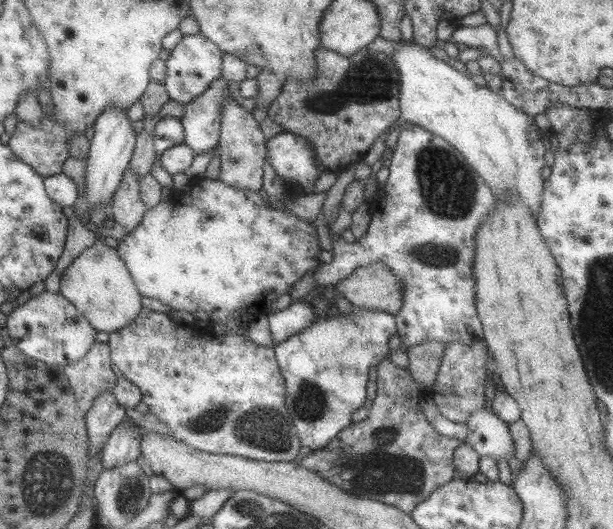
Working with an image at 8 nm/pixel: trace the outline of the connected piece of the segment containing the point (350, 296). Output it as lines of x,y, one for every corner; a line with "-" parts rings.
381,262
355,268
331,288
352,307
381,310
395,315
401,307
403,282

